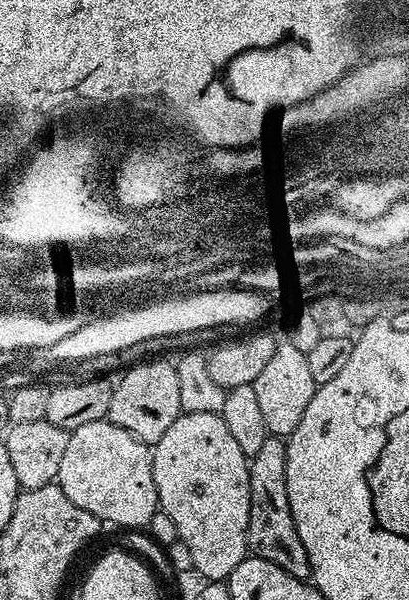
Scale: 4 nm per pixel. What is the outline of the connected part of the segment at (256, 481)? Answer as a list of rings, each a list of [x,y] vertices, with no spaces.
[[[273,435],[267,436],[266,441],[260,447],[260,451],[256,451],[256,455],[249,458],[250,466],[250,510],[248,511],[248,531],[246,532],[246,547],[253,556],[260,559],[268,559],[268,563],[276,563],[276,567],[281,567],[284,571],[288,571],[288,575],[292,575],[296,579],[306,581],[310,577],[310,564],[308,563],[308,551],[304,551],[304,543],[300,543],[300,534],[296,532],[296,523],[292,519],[292,507],[288,507],[288,479],[286,478],[286,441],[279,439]]]

